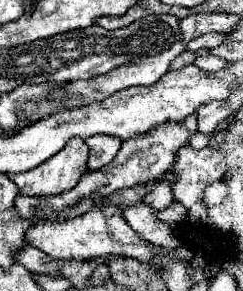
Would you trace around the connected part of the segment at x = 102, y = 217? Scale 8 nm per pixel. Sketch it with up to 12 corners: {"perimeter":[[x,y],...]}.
{"perimeter":[[102,203],[78,217],[38,221],[26,241],[54,259],[156,251]]}

